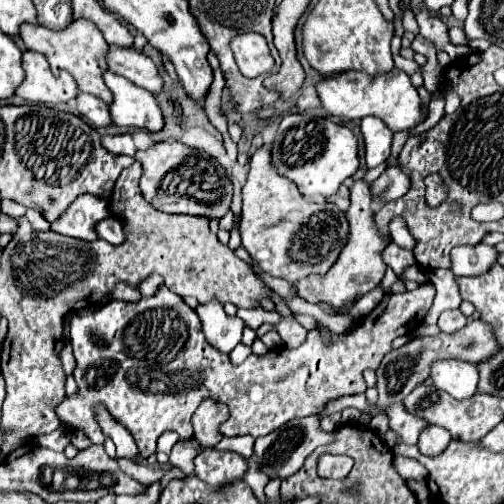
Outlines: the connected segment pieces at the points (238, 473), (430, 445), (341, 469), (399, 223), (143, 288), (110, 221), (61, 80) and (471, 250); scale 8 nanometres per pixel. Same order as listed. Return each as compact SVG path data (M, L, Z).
M203 448L195 456L195 476L217 492L243 480L247 470L249 470L247 460L237 452Z
M429 424L419 434L419 444L417 446L425 456L435 456L435 454L441 454L447 448L449 440L451 440L451 436L445 428Z
M321 454L319 456L319 464L317 464L317 472L319 476L327 476L327 478L345 478L353 468L353 458L349 456L339 456L339 454Z
M393 218L389 224L389 230L391 230L391 238L397 246L407 248L407 250L415 248L415 238L409 234L409 230L401 218Z
M151 274L151 276L147 276L147 278L139 284L139 292L141 292L145 298L149 298L151 294L155 294L155 292L161 288L161 284L163 284L163 278L157 276L157 274Z
M105 218L97 224L97 236L111 242L111 244L119 244L123 242L123 230L121 230L121 222L115 218Z
M25 50L23 52L25 78L17 86L15 94L27 102L69 102L77 96L77 84L69 72L55 76L43 54Z
M455 246L451 250L451 270L457 276L475 276L495 264L497 250L493 246Z

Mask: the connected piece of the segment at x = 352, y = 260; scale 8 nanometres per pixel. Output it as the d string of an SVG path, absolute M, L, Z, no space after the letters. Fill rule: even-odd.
M357 180L351 186L351 208L347 210L347 220L351 226L349 242L343 248L343 252L339 254L337 264L331 266L331 270L325 276L313 274L295 284L299 296L305 298L307 302L313 302L313 304L327 302L335 308L343 308L343 306L355 302L357 296L363 296L369 290L373 290L385 274L385 262L381 260L381 250L389 244L389 240L385 240L375 228L371 200L369 200L369 184L363 180Z

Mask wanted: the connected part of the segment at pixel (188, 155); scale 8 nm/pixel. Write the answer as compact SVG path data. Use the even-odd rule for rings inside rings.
M177 140L157 142L147 150L137 150L135 158L143 164L143 176L139 182L141 192L145 200L153 204L157 210L209 218L221 218L229 210L233 186L217 158L201 150L189 148Z

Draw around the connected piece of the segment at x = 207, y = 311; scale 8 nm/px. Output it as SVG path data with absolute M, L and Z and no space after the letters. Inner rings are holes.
M209 302L209 304L199 304L195 308L201 324L203 324L203 334L211 346L215 346L221 352L231 352L239 342L245 324L239 318L233 318L225 314L221 302Z

